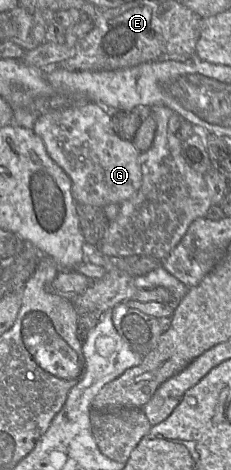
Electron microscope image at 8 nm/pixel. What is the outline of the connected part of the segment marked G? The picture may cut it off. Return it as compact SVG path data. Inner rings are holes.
M87 102L65 108L48 110L39 116L33 130L39 136L47 152L69 176L72 182L72 195L76 203L102 207L118 204L132 198L142 185L139 164L140 152L133 142L120 138L112 128L111 111L102 105Z

